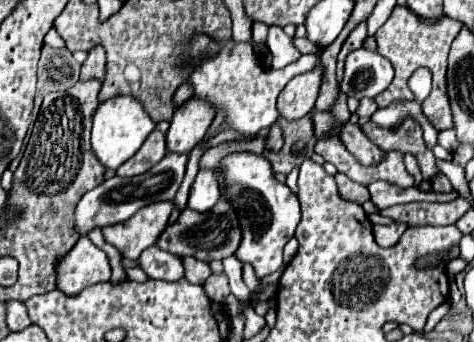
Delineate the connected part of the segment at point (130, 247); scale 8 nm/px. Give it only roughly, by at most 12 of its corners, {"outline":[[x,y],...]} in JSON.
{"outline":[[172,202],[142,208],[102,228],[128,260],[138,260],[168,224]]}

